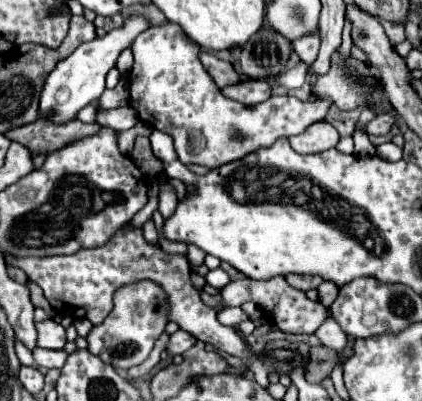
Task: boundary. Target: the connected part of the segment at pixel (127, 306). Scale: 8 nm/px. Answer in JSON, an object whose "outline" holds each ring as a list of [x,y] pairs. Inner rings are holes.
{"outline":[[[139,280],[127,286],[121,286],[115,292],[113,298],[113,310],[105,318],[105,322],[91,328],[87,334],[87,344],[93,354],[97,354],[103,362],[111,362],[111,366],[119,370],[127,370],[131,366],[139,366],[145,362],[153,350],[155,340],[165,332],[165,326],[169,322],[167,314],[157,304],[167,304],[167,294],[163,296],[163,290],[159,284],[149,280]]]}

